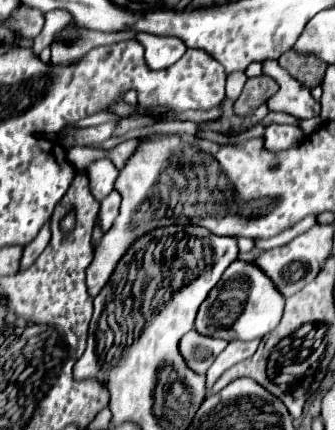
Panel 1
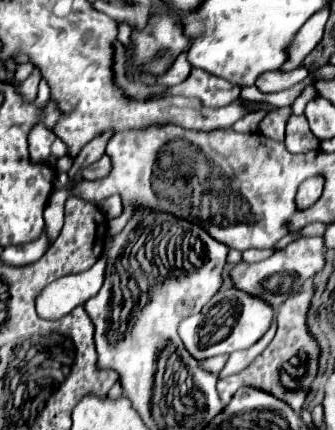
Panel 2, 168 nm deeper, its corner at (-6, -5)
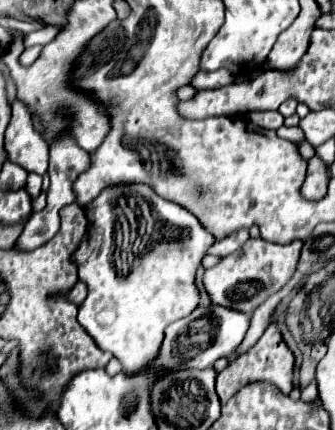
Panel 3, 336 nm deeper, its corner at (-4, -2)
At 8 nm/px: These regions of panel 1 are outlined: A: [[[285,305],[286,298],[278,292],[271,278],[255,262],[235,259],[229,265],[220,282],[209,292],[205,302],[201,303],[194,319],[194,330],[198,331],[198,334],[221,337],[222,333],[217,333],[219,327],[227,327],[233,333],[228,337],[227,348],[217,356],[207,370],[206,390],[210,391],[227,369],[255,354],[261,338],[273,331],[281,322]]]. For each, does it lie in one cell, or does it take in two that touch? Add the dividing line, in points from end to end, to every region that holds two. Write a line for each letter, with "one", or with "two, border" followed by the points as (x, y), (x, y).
A: two, border (260, 339), (232, 339), (229, 341)

